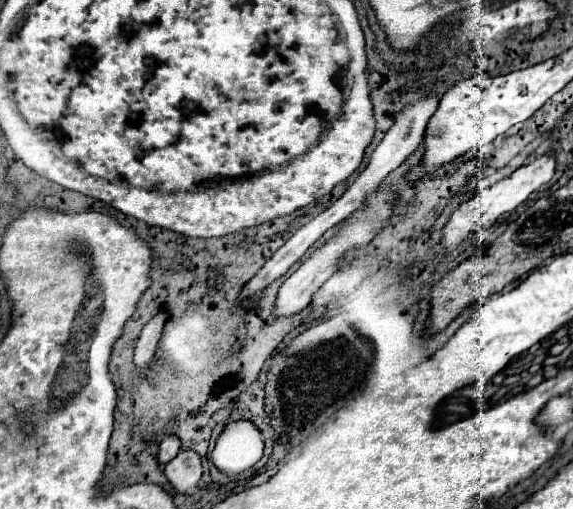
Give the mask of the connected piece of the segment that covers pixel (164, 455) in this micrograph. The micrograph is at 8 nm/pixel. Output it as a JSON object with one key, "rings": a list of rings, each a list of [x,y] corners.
{"rings":[[[176,435],[164,437],[164,441],[160,443],[160,453],[158,453],[160,465],[166,465],[172,457],[176,457],[178,451],[180,451],[180,439]]]}

